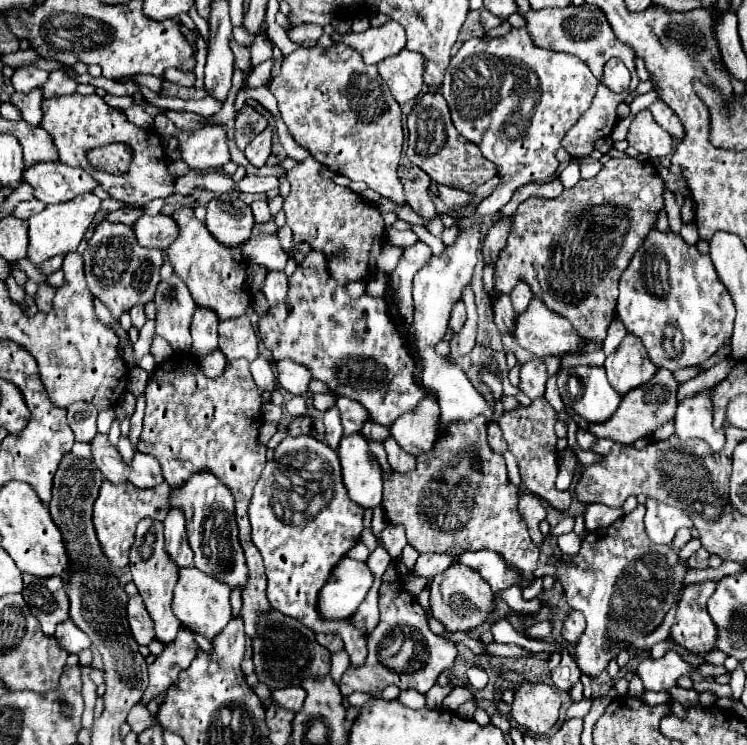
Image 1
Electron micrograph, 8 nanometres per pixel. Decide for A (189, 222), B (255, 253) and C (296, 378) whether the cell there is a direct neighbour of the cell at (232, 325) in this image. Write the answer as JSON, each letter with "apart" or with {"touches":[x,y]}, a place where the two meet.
{"A":{"touches":[232,317]},"B":"apart","C":"apart"}

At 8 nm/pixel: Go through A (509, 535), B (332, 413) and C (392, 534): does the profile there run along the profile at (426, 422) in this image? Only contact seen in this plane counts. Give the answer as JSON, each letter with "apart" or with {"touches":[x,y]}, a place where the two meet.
{"A":{"touches":[429,450]},"B":"apart","C":"apart"}

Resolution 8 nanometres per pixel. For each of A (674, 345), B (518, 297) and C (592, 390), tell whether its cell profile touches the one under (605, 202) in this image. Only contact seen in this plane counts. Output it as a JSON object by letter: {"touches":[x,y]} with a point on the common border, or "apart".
{"A":{"touches":[626,268]},"B":{"touches":[526,282]},"C":"apart"}

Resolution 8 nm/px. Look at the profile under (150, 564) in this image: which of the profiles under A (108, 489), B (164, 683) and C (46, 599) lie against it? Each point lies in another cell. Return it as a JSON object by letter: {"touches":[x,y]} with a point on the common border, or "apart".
{"A":{"touches":[134,533]},"B":{"touches":[174,639]},"C":"apart"}

